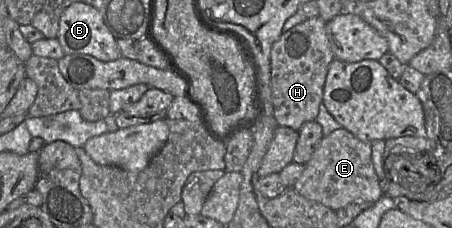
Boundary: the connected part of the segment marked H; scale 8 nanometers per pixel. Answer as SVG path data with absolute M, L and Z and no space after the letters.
M320 17L309 18L290 30L283 32L271 49L271 92L274 118L279 127L299 131L304 123L315 121L323 99L323 89L333 53L326 34L326 22Z

